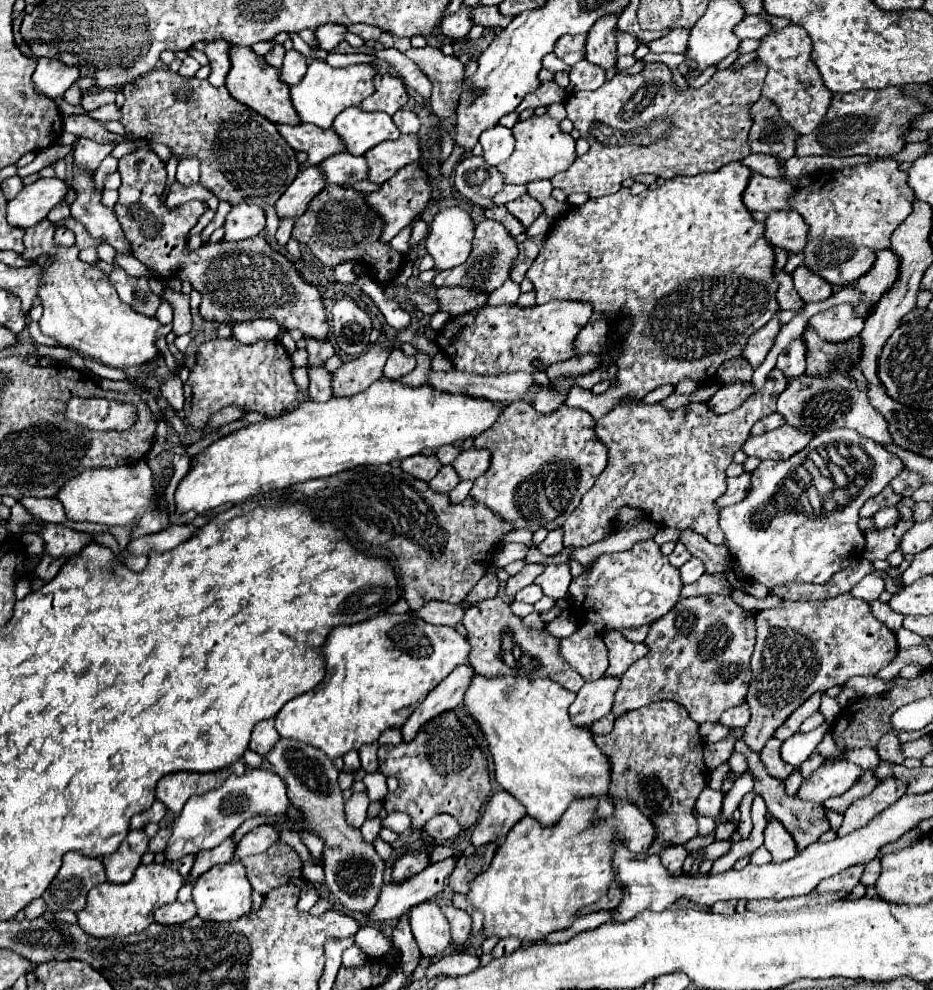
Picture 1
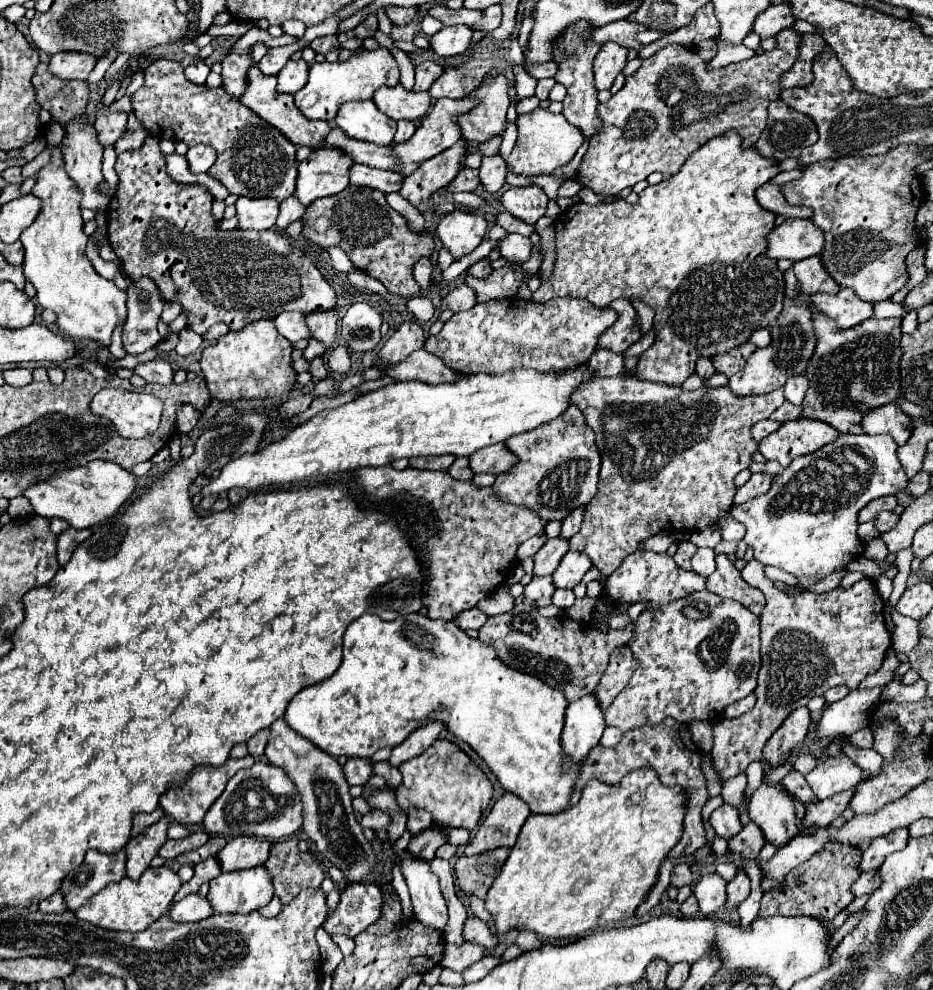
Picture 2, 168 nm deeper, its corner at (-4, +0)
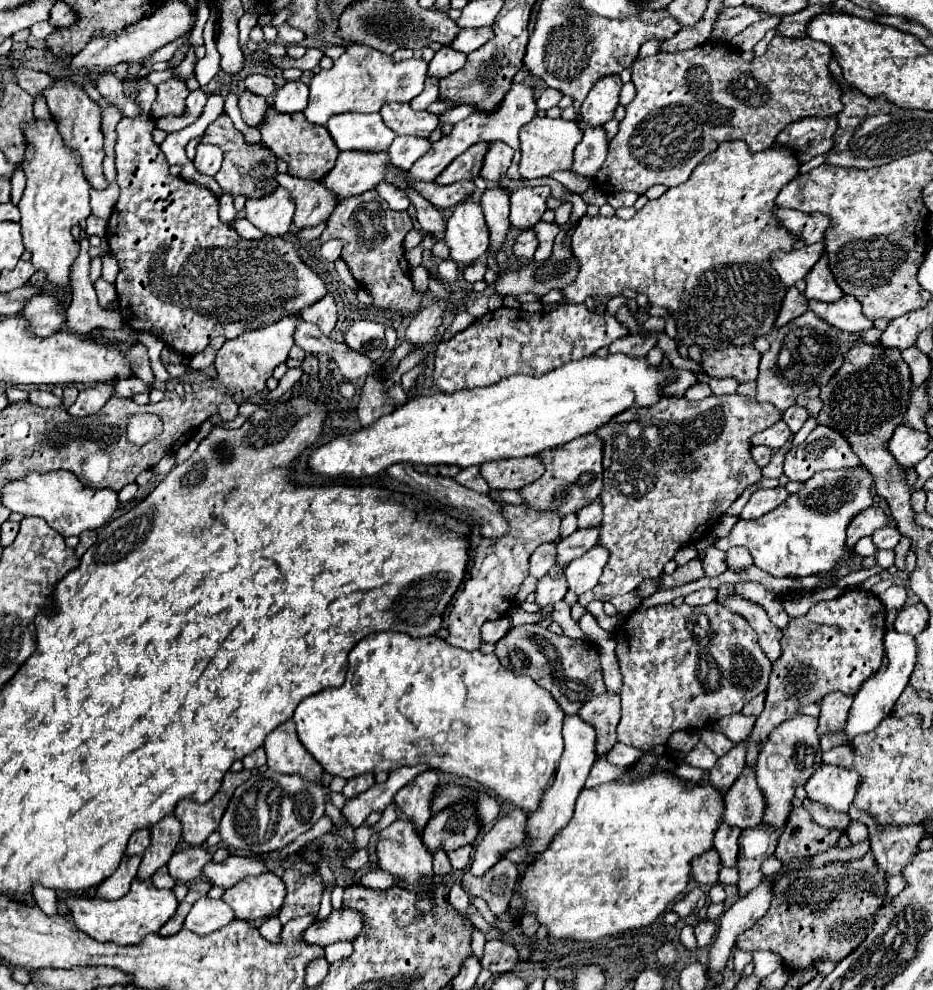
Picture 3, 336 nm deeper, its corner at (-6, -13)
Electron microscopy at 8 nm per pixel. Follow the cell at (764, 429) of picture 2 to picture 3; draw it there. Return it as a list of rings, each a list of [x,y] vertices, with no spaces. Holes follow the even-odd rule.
[[[754,446],[754,448],[752,448],[752,460],[754,460],[760,468],[764,468],[764,466],[770,462],[770,458],[772,458],[772,450],[770,450],[768,446]]]

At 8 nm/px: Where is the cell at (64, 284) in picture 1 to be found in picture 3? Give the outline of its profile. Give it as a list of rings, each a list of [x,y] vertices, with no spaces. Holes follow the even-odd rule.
[[[34,120],[32,124],[22,126],[26,152],[22,160],[22,170],[26,176],[26,188],[22,200],[18,202],[18,210],[22,214],[22,238],[26,250],[32,254],[30,262],[48,274],[48,282],[56,288],[70,288],[70,264],[78,256],[80,244],[72,238],[70,228],[90,216],[88,190],[90,184],[84,180],[84,172],[80,172],[80,160],[76,160],[76,152],[68,152],[56,122],[50,120]]]

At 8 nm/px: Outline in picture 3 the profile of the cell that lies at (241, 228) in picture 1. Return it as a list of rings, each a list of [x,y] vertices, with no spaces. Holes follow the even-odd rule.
[[[278,186],[272,196],[248,198],[246,200],[246,220],[250,220],[258,230],[268,236],[284,236],[290,232],[294,216],[294,204],[288,190]]]

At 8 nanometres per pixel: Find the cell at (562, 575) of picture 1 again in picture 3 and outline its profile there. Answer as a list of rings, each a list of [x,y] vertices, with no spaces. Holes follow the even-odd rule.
[[[594,546],[584,556],[570,562],[566,566],[566,580],[570,584],[570,590],[576,592],[578,596],[592,590],[598,584],[598,578],[606,562],[608,562],[608,550],[604,546]]]

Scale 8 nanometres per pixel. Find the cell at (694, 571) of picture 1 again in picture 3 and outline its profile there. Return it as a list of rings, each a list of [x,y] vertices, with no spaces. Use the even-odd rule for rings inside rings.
[[[708,548],[704,558],[702,558],[702,566],[706,576],[718,576],[722,572],[726,572],[726,552],[718,550],[718,548]]]

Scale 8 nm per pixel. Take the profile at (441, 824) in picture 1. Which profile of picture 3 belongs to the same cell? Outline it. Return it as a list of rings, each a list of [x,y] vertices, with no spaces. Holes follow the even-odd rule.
[[[464,846],[464,848],[458,848],[452,854],[448,854],[448,858],[452,862],[452,868],[454,870],[464,870],[470,862],[470,852],[472,852],[472,846]]]

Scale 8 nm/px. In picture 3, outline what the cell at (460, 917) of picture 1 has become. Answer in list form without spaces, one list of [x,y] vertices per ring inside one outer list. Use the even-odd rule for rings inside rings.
[[[488,940],[484,958],[482,958],[482,968],[494,972],[494,974],[504,974],[510,972],[518,964],[518,952],[514,946],[502,942],[502,940]]]

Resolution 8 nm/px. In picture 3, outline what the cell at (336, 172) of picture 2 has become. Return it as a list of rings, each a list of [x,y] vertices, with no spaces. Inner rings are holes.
[[[340,152],[336,166],[320,182],[326,188],[332,188],[336,192],[338,200],[344,200],[344,198],[368,192],[376,184],[384,182],[384,168],[388,168],[388,164],[392,164],[388,160],[388,152]]]

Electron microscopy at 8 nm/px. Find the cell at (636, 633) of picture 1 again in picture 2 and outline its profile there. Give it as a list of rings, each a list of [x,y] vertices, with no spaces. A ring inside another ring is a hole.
[[[526,601],[526,603],[518,603],[514,609],[506,611],[506,613],[500,613],[500,615],[494,615],[490,617],[484,627],[480,627],[480,641],[486,643],[488,647],[492,647],[498,655],[498,659],[512,667],[512,669],[518,669],[522,673],[528,673],[528,675],[534,675],[538,677],[540,681],[548,683],[550,687],[556,687],[560,691],[564,691],[566,699],[568,701],[576,701],[588,693],[594,691],[594,687],[598,687],[600,683],[600,677],[608,665],[608,657],[612,653],[612,649],[616,649],[618,645],[626,645],[630,643],[630,639],[634,637],[634,625],[628,623],[622,631],[614,631],[614,629],[608,629],[606,633],[598,633],[596,629],[592,627],[586,627],[570,617],[542,617],[536,609],[534,603]]]

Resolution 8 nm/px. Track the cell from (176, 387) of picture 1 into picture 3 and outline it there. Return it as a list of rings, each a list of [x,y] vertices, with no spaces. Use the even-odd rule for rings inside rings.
[[[132,376],[128,380],[120,380],[116,386],[114,386],[114,394],[116,396],[122,396],[122,398],[132,398],[136,394],[142,394],[142,392],[150,392],[152,388],[146,386],[140,378]]]

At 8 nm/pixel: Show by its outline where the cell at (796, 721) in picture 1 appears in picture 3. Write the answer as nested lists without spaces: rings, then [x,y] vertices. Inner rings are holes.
[[[794,716],[792,720],[786,720],[786,724],[780,724],[780,728],[776,728],[776,732],[770,732],[770,736],[768,736],[768,740],[766,740],[766,744],[764,744],[762,752],[760,752],[756,776],[758,776],[758,786],[764,792],[766,802],[768,802],[768,810],[766,810],[764,822],[774,826],[778,832],[784,828],[784,824],[786,824],[786,820],[790,816],[790,810],[792,810],[790,800],[794,798],[796,786],[806,784],[806,780],[822,766],[820,736],[818,736],[816,728],[818,728],[818,718],[814,718],[814,716]]]

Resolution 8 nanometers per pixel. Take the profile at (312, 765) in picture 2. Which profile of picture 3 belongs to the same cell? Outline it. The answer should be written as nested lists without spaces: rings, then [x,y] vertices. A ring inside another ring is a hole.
[[[288,720],[274,728],[264,742],[264,750],[268,754],[268,768],[300,774],[306,780],[320,780],[322,766],[308,754],[308,750],[300,744],[294,728],[294,720]]]

